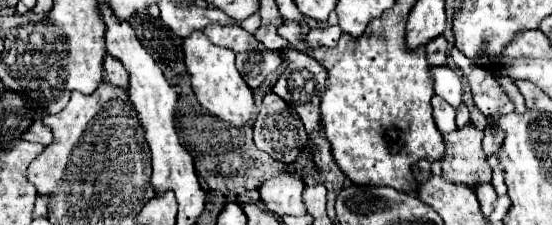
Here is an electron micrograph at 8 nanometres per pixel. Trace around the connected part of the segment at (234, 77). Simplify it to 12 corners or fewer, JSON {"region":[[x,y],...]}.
{"region":[[204,32],[184,38],[196,100],[246,128],[254,94],[234,52]]}

